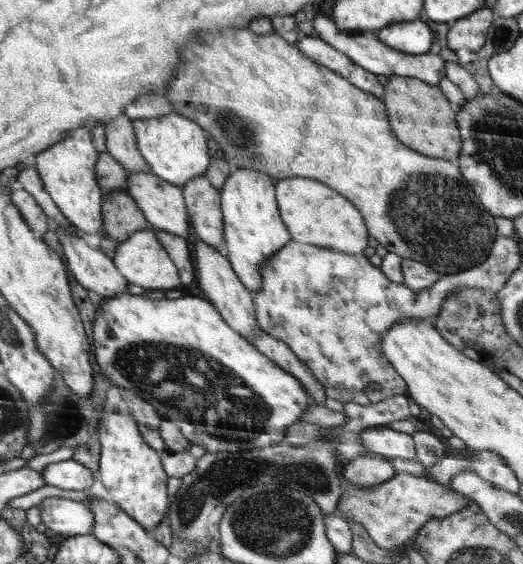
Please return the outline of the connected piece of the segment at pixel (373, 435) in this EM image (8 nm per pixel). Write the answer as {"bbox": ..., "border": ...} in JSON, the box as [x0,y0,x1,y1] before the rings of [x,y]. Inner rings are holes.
{"bbox":[359,426,416,459],"border":[[[387,426],[372,427],[359,433],[364,449],[382,457],[416,459],[414,438],[404,432],[395,432]]]}

